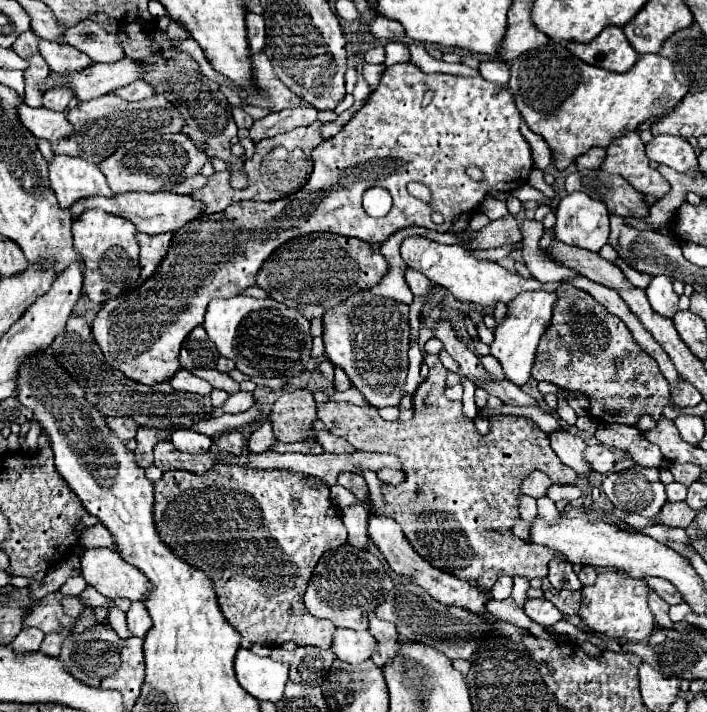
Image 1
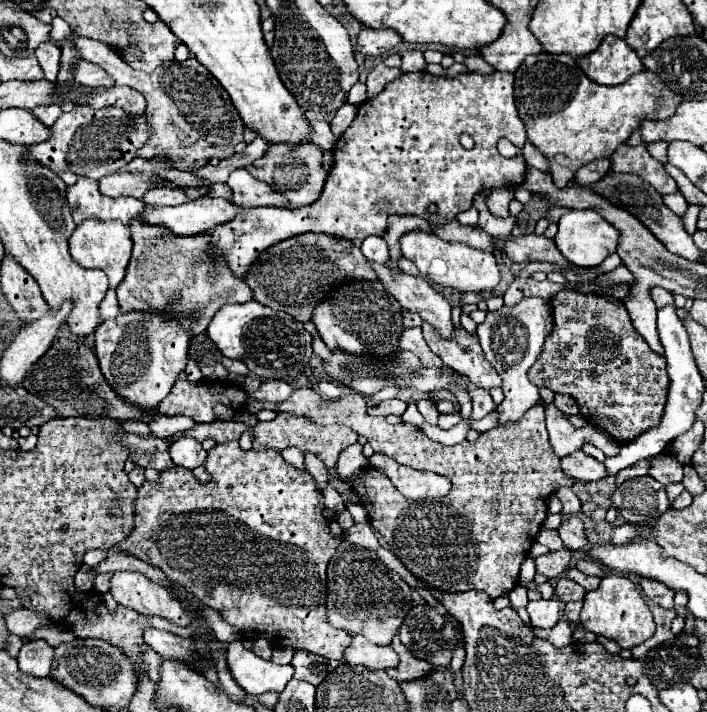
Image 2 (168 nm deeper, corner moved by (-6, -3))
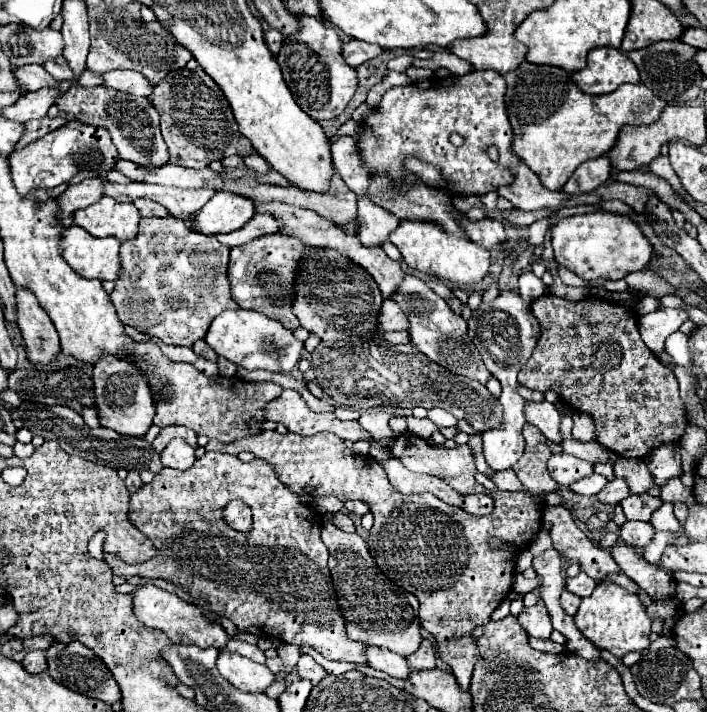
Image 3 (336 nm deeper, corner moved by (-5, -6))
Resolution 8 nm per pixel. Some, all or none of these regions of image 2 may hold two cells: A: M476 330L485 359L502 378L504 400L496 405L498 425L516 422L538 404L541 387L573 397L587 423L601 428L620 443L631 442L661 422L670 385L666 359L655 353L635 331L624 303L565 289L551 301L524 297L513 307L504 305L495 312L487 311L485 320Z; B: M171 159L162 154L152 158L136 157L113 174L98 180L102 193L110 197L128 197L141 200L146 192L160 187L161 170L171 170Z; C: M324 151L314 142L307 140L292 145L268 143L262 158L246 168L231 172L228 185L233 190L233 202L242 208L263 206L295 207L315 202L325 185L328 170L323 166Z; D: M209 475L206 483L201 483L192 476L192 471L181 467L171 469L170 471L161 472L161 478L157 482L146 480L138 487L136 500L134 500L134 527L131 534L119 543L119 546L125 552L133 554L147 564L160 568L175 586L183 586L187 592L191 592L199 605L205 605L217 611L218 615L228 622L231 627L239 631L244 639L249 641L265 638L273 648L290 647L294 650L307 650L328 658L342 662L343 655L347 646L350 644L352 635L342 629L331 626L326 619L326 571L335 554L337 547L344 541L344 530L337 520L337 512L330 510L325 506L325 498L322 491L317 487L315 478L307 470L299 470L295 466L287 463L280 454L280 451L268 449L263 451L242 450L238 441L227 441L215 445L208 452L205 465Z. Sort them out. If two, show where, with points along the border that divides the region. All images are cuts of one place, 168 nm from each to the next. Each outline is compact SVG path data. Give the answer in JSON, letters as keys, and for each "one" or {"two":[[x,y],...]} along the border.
{"A":{"two":[[550,301],[553,324],[544,339],[540,354],[527,372],[528,379],[539,387]]},"B":"one","C":{"two":[[244,168],[254,177],[267,183],[281,194],[290,205]]},"D":"one"}

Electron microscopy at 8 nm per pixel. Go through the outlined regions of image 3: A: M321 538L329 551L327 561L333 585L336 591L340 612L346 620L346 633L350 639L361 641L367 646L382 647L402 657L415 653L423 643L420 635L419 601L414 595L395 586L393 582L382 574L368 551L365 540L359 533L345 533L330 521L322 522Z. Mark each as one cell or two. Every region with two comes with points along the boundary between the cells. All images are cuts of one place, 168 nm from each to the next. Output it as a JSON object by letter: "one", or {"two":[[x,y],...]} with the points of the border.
{"A":"one"}

